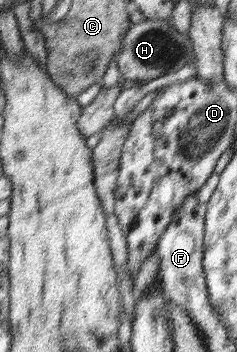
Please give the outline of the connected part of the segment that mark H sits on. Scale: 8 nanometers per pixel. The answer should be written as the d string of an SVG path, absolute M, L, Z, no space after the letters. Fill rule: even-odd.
M148 20L131 24L125 32L124 46L118 54L118 71L121 79L130 79L140 84L159 76L175 73L186 65L194 63L194 46L190 36L178 33L171 20Z

